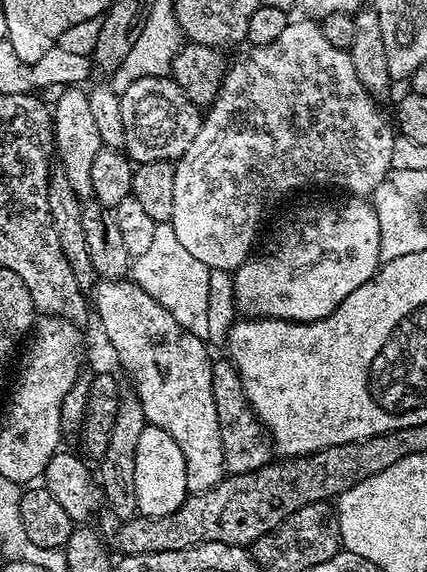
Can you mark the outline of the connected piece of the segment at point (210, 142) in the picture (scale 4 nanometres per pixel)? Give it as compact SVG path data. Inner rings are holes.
M289 22L288 28L281 33L278 41L270 41L270 45L252 47L245 59L240 59L233 67L231 64L227 68L224 84L203 116L198 129L198 137L194 137L194 141L190 141L190 149L186 149L183 157L175 160L174 213L171 221L174 225L174 234L178 236L178 242L190 254L198 257L198 261L202 261L202 265L206 265L208 270L213 273L219 273L219 271L235 272L237 267L241 267L250 258L254 251L252 246L256 243L256 234L259 233L260 226L263 225L264 218L268 215L268 210L275 203L282 202L287 195L292 195L295 191L302 190L303 187L341 187L342 190L348 191L344 193L349 196L368 197L382 181L387 171L392 169L391 153L396 135L389 116L387 119L380 112L380 107L376 104L379 102L374 98L372 92L364 88L362 81L358 81L358 73L354 73L351 54L330 45L330 41L326 41L326 36L322 34L319 22L304 22L308 23Z

